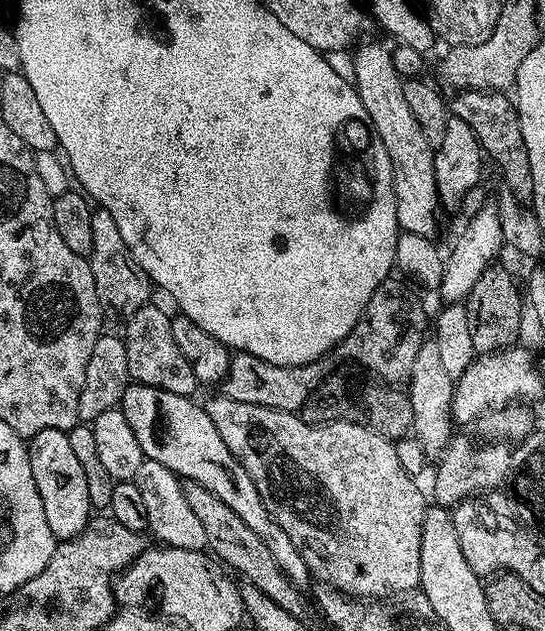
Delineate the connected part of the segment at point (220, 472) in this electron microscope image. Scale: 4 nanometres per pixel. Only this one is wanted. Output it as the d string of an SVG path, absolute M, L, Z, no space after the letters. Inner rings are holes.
M131 383L122 392L120 408L124 419L128 419L128 427L132 427L136 434L136 443L140 443L140 451L145 460L160 463L180 479L198 482L212 491L263 540L264 547L271 552L272 559L279 564L293 586L303 593L307 592L312 574L303 557L296 551L287 532L272 519L271 513L264 507L251 476L225 446L224 439L213 426L205 408L193 401L193 398L176 395L172 391Z

